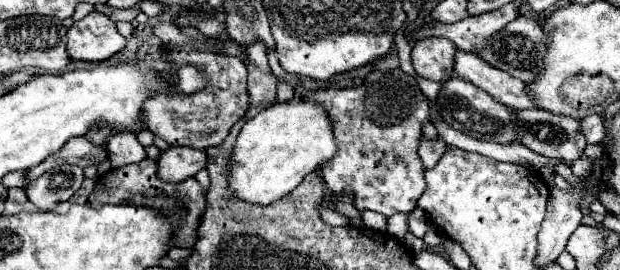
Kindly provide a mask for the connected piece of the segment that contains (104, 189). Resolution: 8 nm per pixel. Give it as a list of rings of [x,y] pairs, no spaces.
[[[145,158],[137,164],[129,164],[123,168],[109,170],[107,174],[101,174],[95,182],[95,190],[89,196],[89,204],[93,208],[101,208],[103,204],[145,204],[161,212],[171,212],[171,216],[175,218],[173,228],[177,234],[175,246],[191,248],[197,238],[199,218],[205,212],[205,190],[199,186],[195,178],[187,178],[177,184],[161,180],[157,174],[157,162],[151,158]]]

